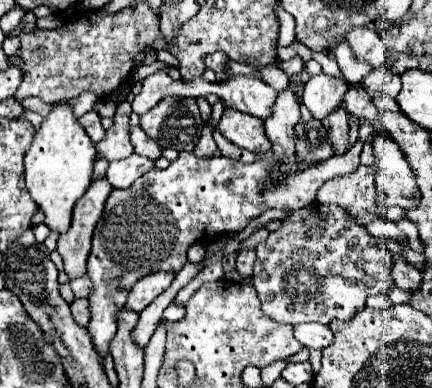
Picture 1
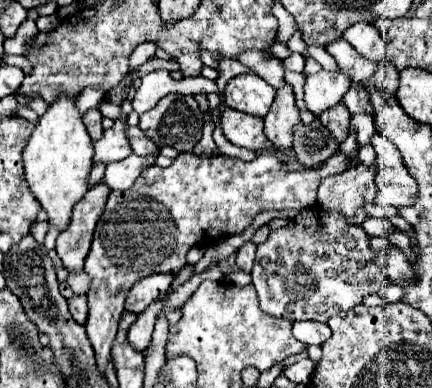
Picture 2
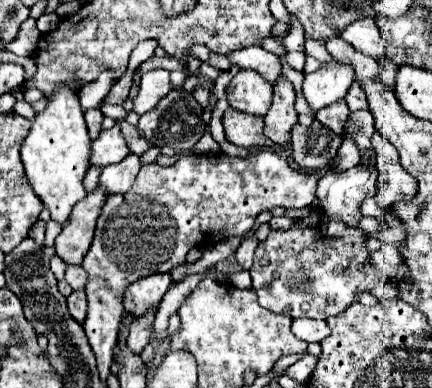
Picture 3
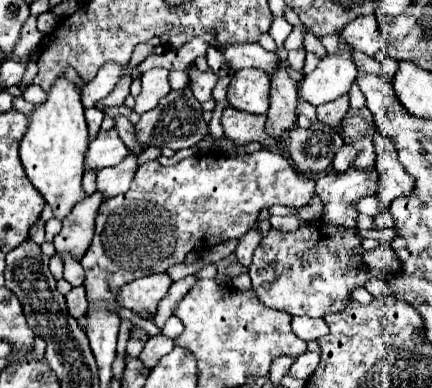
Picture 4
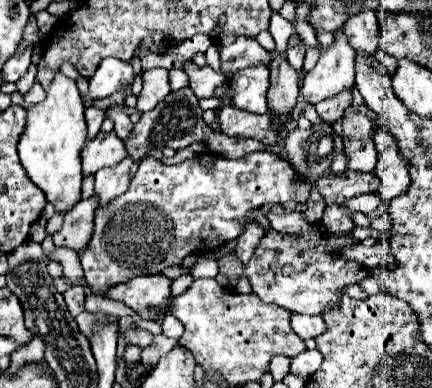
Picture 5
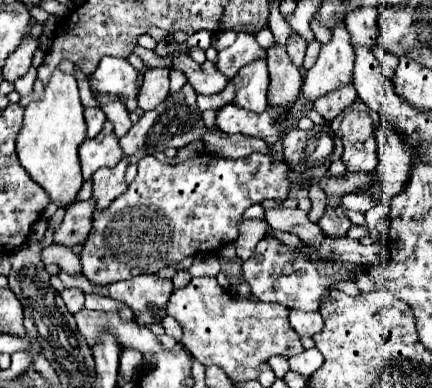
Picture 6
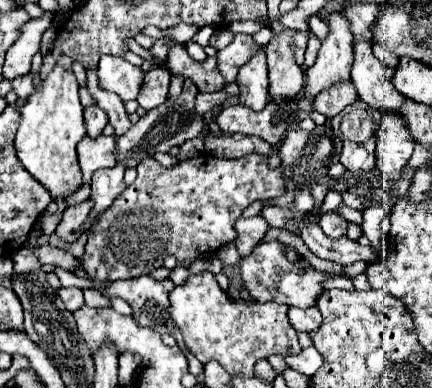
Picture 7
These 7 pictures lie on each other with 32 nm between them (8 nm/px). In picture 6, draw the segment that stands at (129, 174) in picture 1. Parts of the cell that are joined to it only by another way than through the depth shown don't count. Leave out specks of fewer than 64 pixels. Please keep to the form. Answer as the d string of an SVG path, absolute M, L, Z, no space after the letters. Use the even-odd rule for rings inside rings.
M120 160L114 168L100 168L92 176L92 198L96 200L96 210L104 210L110 202L120 196L128 186L124 182L124 172L128 168L126 160Z

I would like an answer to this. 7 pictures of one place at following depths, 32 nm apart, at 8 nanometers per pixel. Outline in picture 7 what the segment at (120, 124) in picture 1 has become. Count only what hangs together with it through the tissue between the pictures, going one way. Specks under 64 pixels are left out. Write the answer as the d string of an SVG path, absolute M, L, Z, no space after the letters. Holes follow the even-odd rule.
M84 136L78 144L78 162L82 168L82 184L90 184L92 174L100 168L112 168L116 164L114 158L116 136Z

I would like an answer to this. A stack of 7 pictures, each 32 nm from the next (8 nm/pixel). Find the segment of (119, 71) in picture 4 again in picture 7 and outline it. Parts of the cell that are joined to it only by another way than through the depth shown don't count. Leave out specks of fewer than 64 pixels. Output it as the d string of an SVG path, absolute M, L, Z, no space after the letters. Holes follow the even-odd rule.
M102 56L98 62L98 78L100 86L116 92L122 102L136 100L146 72L140 66L126 62L120 56Z

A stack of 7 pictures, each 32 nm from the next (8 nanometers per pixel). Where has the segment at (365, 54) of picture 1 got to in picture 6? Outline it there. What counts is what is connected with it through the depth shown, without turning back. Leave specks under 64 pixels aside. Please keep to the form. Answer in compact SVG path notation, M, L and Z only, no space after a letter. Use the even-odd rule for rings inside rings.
M354 8L346 16L346 26L352 36L352 46L376 46L376 20L378 20L378 8Z

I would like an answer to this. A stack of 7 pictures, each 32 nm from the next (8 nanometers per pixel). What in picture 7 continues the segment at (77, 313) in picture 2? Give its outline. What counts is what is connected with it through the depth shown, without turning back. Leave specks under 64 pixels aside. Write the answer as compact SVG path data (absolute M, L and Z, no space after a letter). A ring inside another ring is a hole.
M60 288L60 290L56 290L56 294L62 298L66 310L70 310L70 312L78 310L84 304L84 296L82 296L80 288Z

